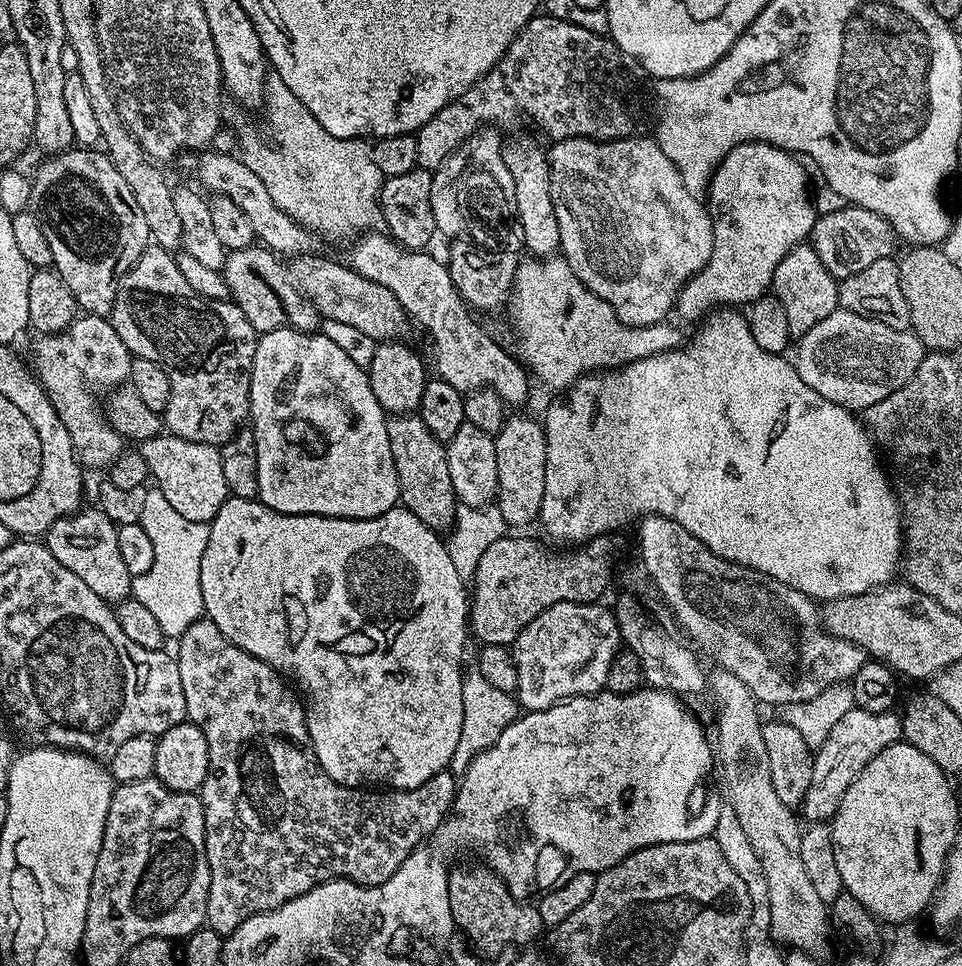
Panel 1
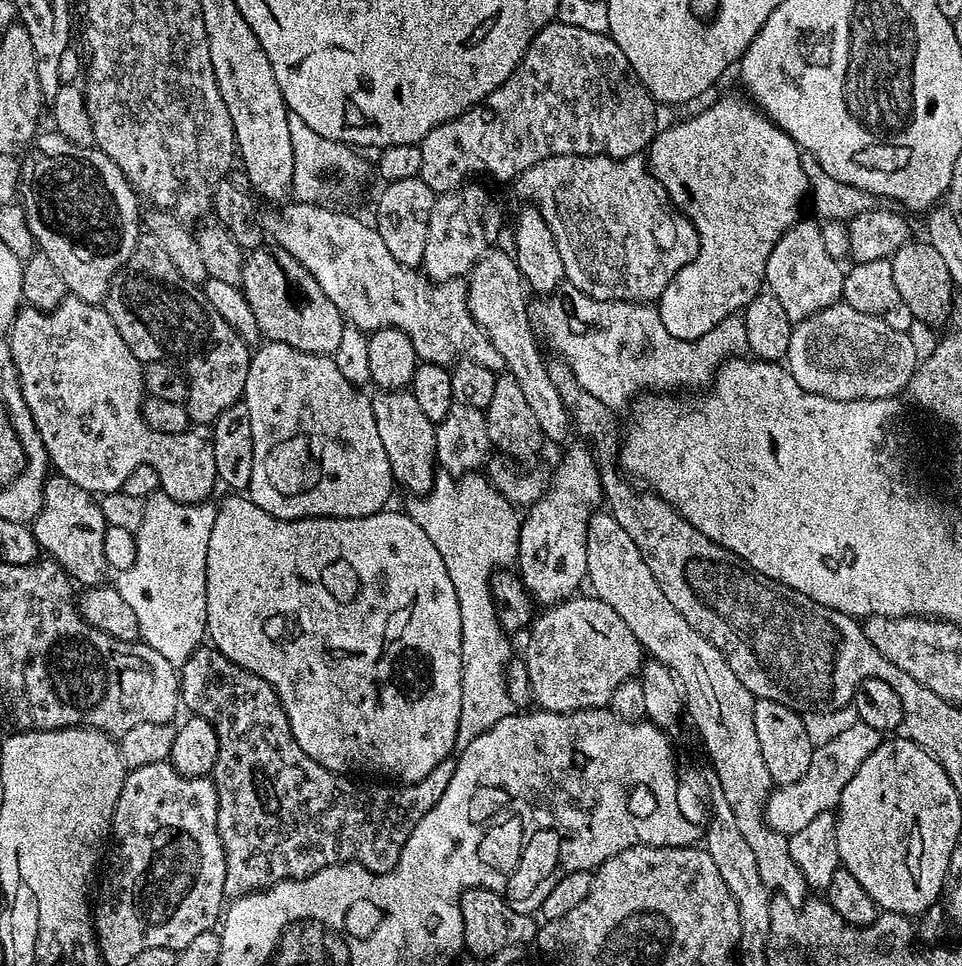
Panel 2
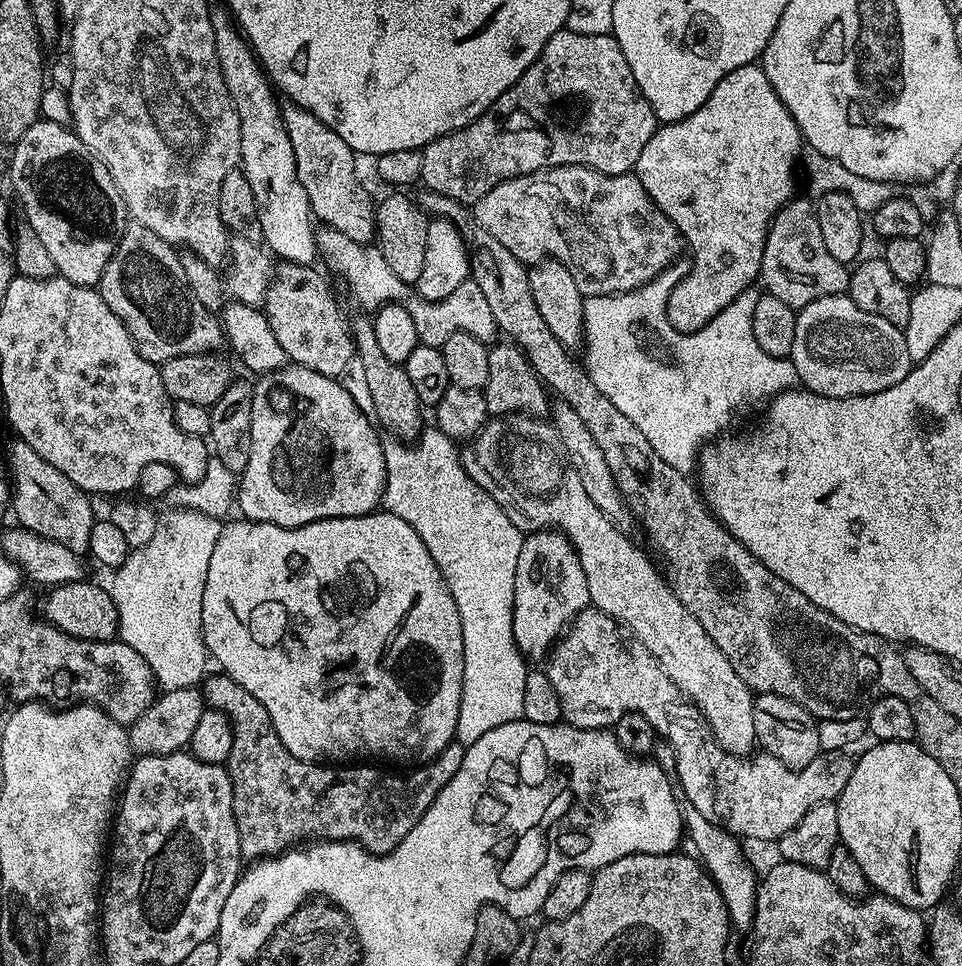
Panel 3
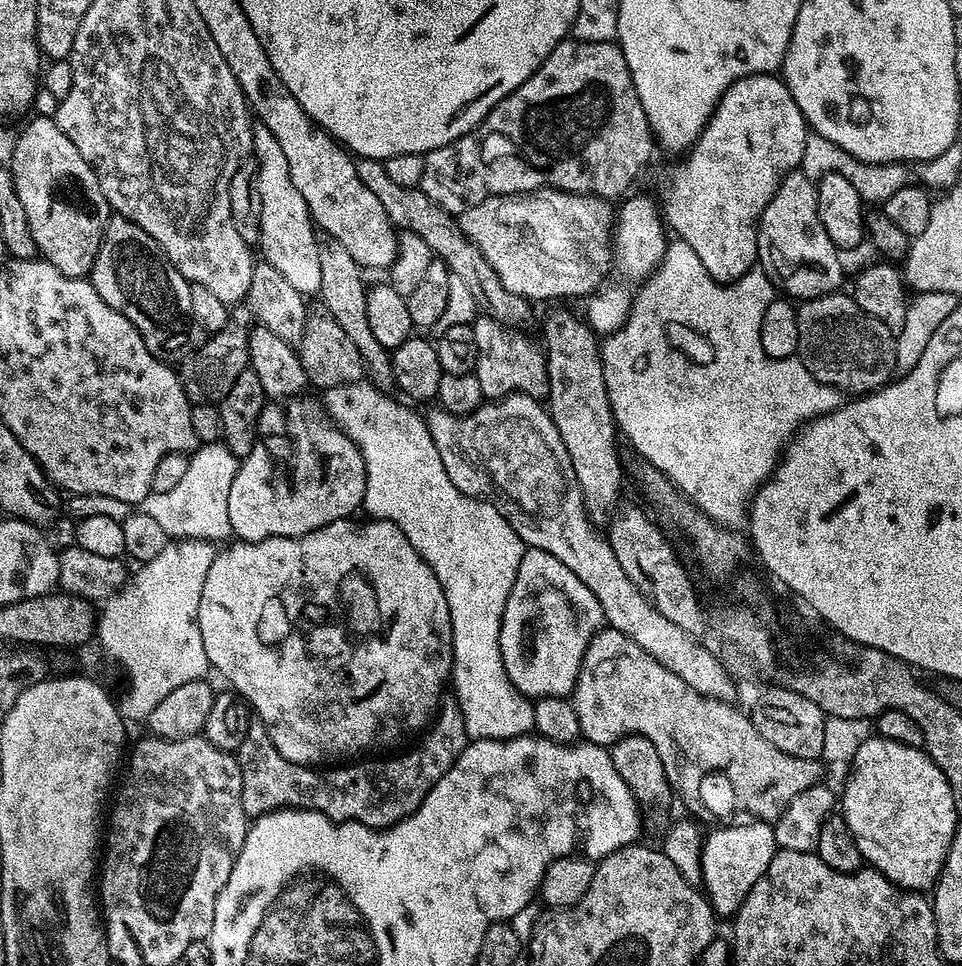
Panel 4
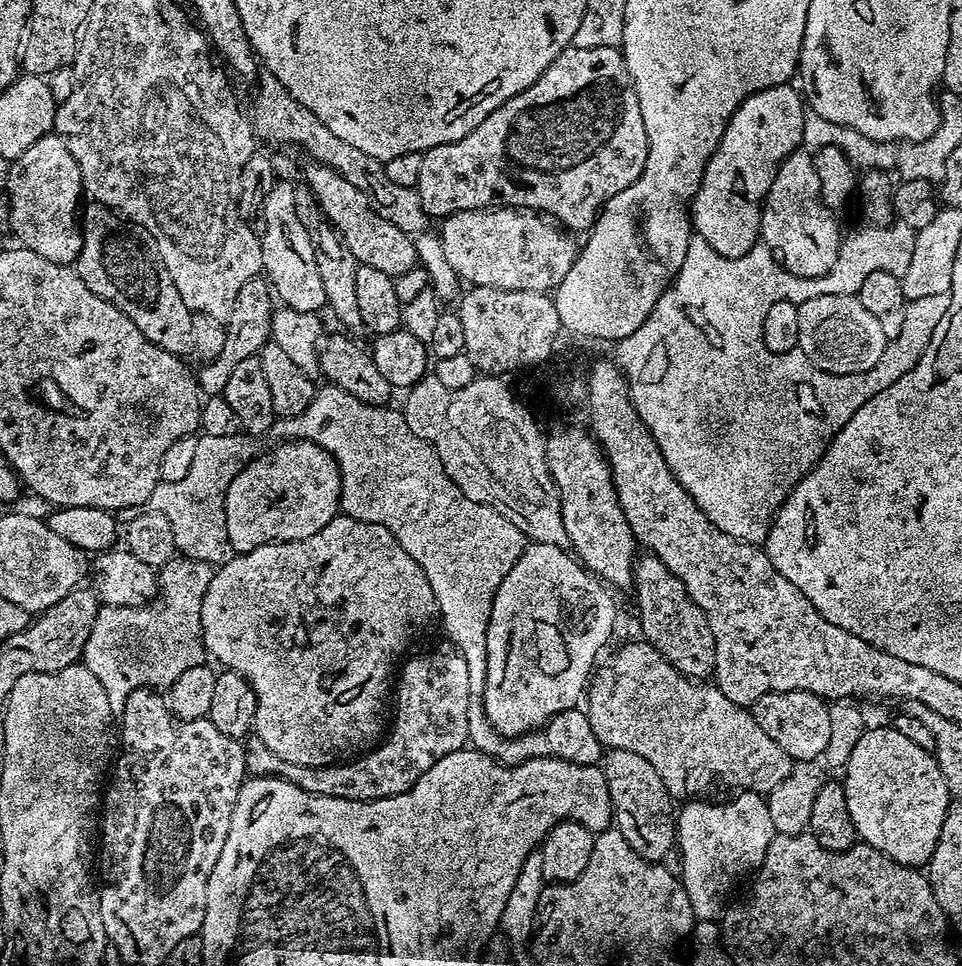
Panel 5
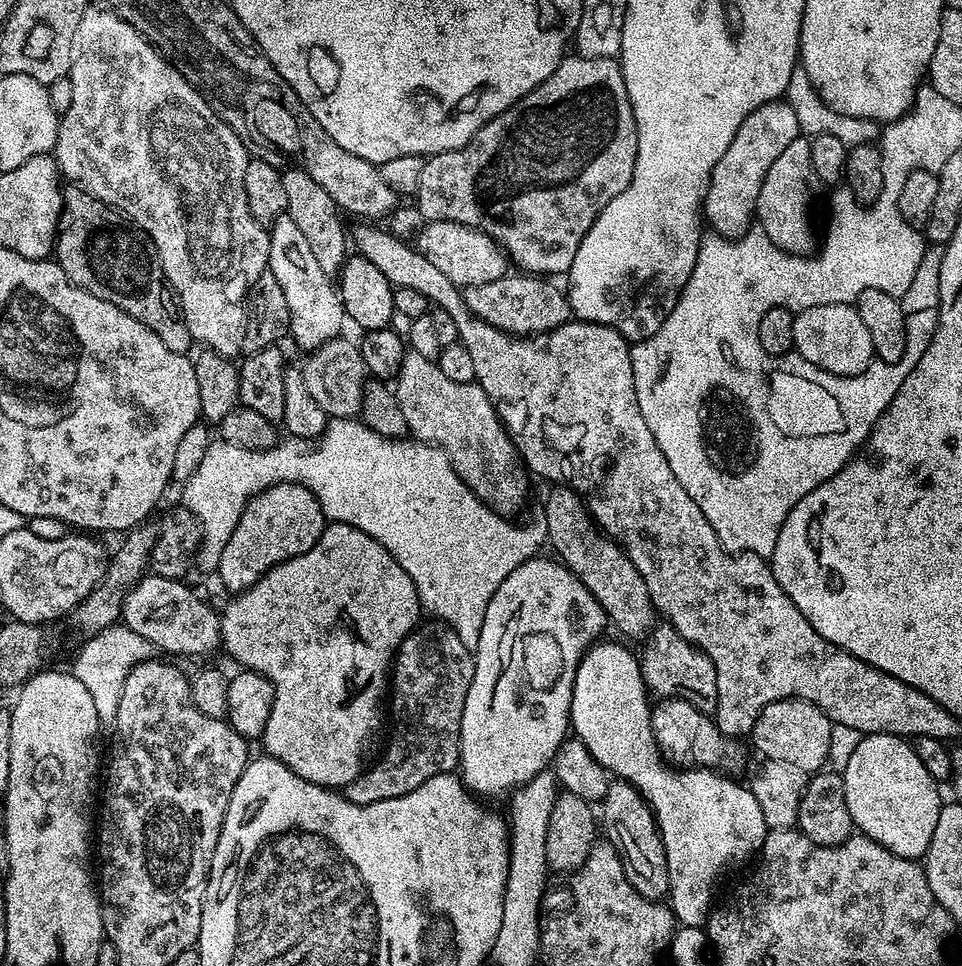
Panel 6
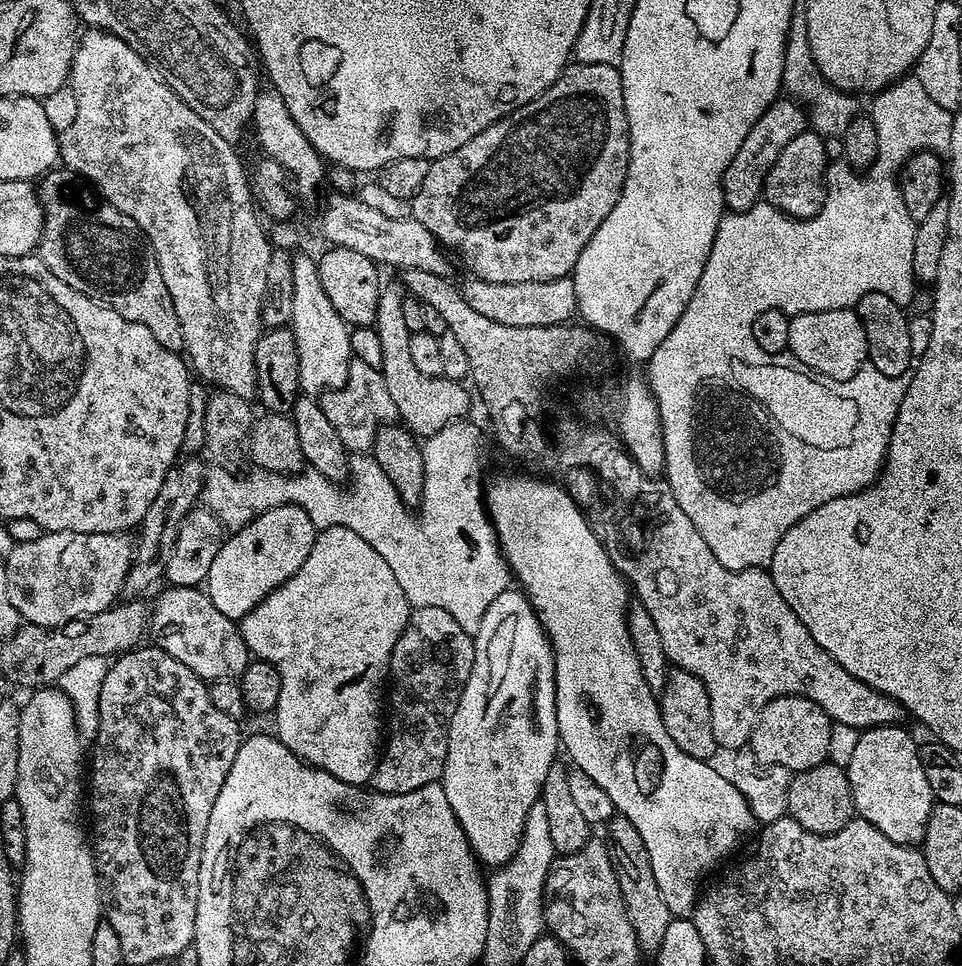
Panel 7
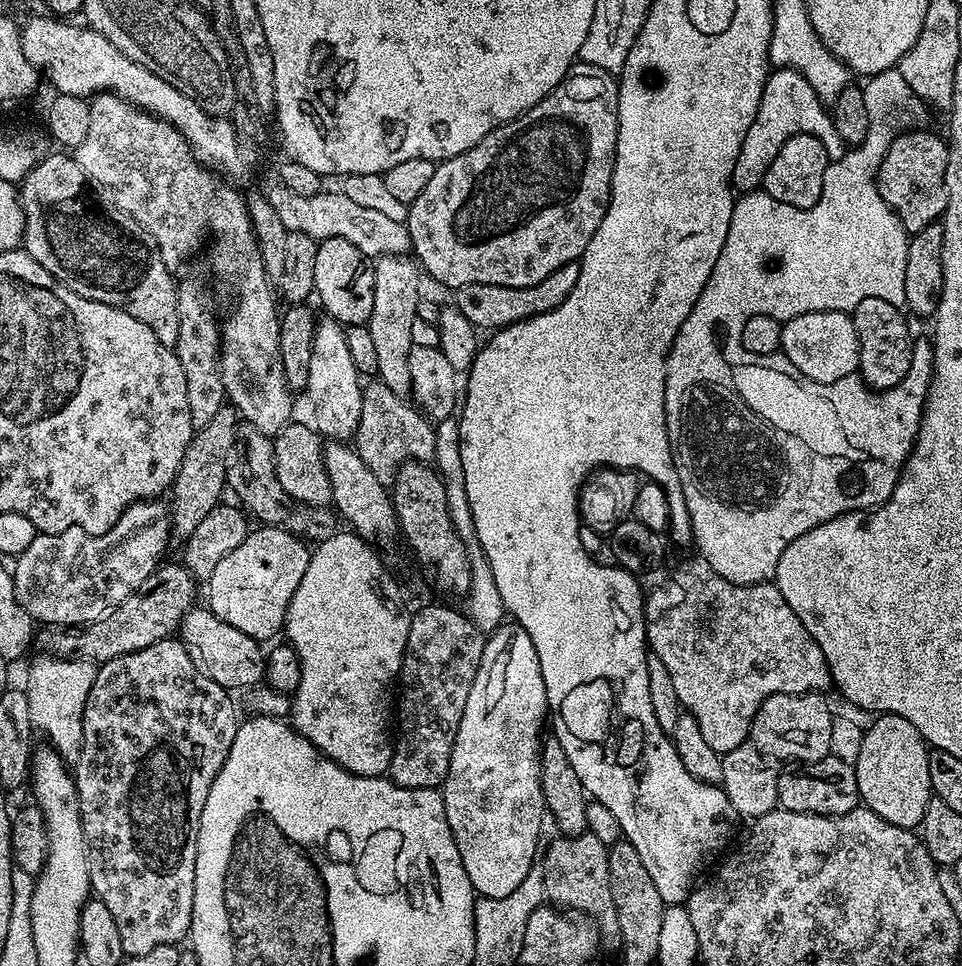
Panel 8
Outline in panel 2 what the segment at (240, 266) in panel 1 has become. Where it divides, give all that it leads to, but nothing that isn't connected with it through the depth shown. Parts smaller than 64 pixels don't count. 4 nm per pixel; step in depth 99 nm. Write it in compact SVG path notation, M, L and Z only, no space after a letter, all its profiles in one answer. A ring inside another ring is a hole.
M268 247L251 249L245 255L239 282L246 302L250 302L250 310L254 310L254 318L258 318L260 336L286 342L286 346L294 346L294 350L319 356L336 354L344 340L346 321L335 299L318 286L314 274L310 274L310 270L306 270L306 266L295 260L285 248Z

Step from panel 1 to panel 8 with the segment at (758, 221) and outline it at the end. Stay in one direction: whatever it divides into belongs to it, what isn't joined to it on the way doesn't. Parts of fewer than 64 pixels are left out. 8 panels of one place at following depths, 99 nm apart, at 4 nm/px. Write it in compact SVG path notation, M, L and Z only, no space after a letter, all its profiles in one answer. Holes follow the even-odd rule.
M777 68L769 71L768 80L764 83L762 102L758 106L758 114L754 114L754 122L750 122L750 130L746 130L746 138L742 138L742 150L738 150L738 158L732 171L732 187L737 193L757 191L766 178L766 170L770 170L770 162L778 158L778 150L790 142L798 134L810 134L826 146L829 154L837 151L836 144L840 140L838 130L832 121L831 111L825 101L820 101L821 93L810 86L807 78L792 68Z

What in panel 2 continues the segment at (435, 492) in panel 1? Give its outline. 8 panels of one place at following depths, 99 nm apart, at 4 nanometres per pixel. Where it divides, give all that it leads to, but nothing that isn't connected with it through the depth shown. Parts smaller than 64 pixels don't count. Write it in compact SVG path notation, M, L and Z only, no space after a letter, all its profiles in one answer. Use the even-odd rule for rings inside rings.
M380 390L371 397L374 410L374 422L378 425L378 438L382 438L382 446L386 450L386 458L390 458L390 470L393 481L397 485L405 484L409 493L426 494L434 486L438 475L436 463L436 425L426 418L426 413L419 408L411 390Z

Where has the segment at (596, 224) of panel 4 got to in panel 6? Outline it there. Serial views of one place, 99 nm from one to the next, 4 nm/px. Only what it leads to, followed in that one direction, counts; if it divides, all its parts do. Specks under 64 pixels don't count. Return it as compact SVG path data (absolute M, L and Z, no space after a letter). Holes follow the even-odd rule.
M434 220L425 223L414 236L414 247L461 289L478 286L482 282L494 282L506 272L505 249L485 232L458 222Z

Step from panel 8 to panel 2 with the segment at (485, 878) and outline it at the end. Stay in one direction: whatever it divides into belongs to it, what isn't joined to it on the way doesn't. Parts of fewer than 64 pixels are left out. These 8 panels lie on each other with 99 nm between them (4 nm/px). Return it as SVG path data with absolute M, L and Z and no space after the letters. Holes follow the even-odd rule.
M587 447L572 448L560 460L556 473L550 476L550 483L543 496L523 513L520 522L520 554L518 557L518 575L525 590L533 601L540 606L561 604L581 591L580 583L585 583L588 575L586 566L586 544L588 542L588 521L594 510L602 504L600 489L600 469L596 465L595 455Z

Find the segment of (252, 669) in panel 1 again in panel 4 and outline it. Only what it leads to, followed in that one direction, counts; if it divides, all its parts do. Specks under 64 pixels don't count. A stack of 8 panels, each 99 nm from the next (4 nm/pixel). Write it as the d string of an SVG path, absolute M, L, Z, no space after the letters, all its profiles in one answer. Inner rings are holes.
M455 702L441 703L432 723L417 740L420 741L409 752L377 764L352 762L335 770L317 770L282 758L274 742L270 742L264 725L249 723L248 738L234 753L242 776L242 806L252 818L278 808L307 808L309 812L320 812L337 822L356 820L371 828L389 828L422 806L426 794L430 794L433 786L466 750L470 741L460 707Z

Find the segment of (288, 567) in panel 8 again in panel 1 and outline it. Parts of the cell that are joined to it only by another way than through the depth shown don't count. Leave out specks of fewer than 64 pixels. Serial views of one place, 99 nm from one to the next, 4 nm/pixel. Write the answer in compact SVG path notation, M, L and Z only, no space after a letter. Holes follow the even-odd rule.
M275 328L269 332L259 333L252 373L250 374L250 427L256 439L258 454L258 498L266 506L282 514L295 516L337 516L347 520L369 520L375 516L386 514L397 507L400 499L398 474L394 466L394 454L390 454L390 438L388 437L388 421L384 408L374 398L374 390L370 390L367 371L360 368L348 357L348 352L336 340L323 336L323 331L300 332L296 328Z

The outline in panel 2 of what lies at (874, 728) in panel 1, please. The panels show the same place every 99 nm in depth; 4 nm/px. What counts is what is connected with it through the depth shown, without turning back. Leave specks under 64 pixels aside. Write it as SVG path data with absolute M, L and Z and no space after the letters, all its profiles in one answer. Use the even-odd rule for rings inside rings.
M857 723L850 730L842 730L836 738L820 747L813 747L810 758L810 770L798 778L798 782L777 787L768 798L766 819L775 832L786 837L798 834L817 814L833 811L842 798L842 790L846 790L846 782L854 778L858 766L878 750L882 743L882 733L874 730L874 726Z

